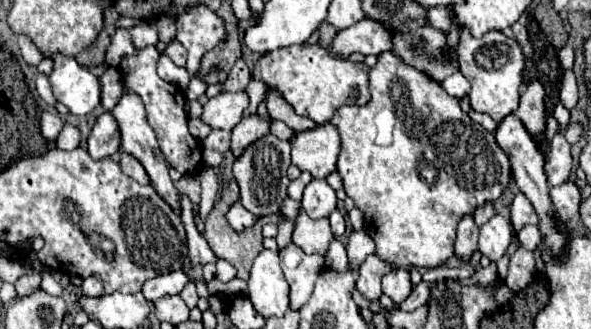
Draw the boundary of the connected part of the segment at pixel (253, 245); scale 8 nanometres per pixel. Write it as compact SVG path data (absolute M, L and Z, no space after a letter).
M231 179L231 181L227 183L225 193L223 193L221 199L215 203L213 211L209 213L209 217L207 217L207 221L205 221L205 239L207 239L207 243L209 243L211 249L213 249L213 253L215 253L219 259L229 261L229 263L237 269L237 277L247 279L247 277L249 277L249 269L251 269L251 265L253 265L253 259L255 259L257 253L261 253L261 249L263 249L261 227L263 227L265 223L269 223L269 221L275 221L275 223L277 223L277 219L275 219L275 217L259 219L259 221L257 221L255 225L251 225L249 229L237 233L237 231L227 223L227 219L225 219L225 213L229 211L229 207L231 207L235 201L239 201L239 187L237 187L235 179Z

